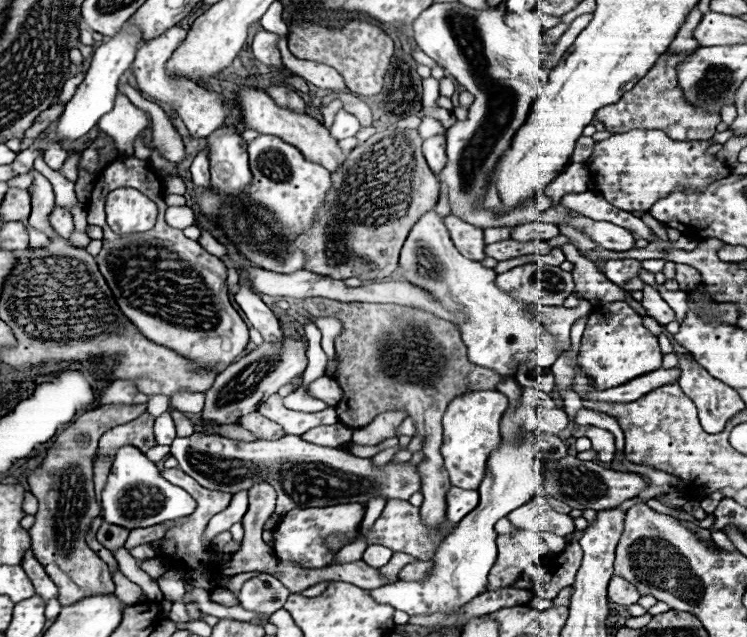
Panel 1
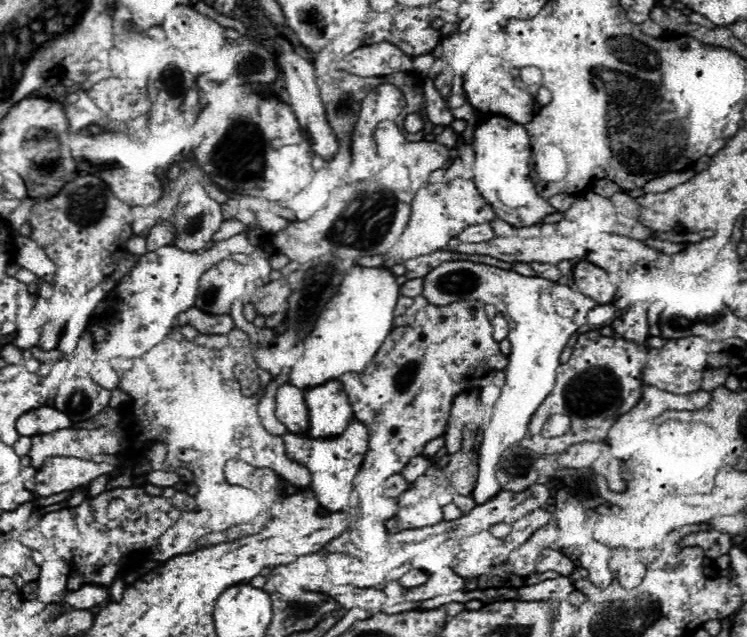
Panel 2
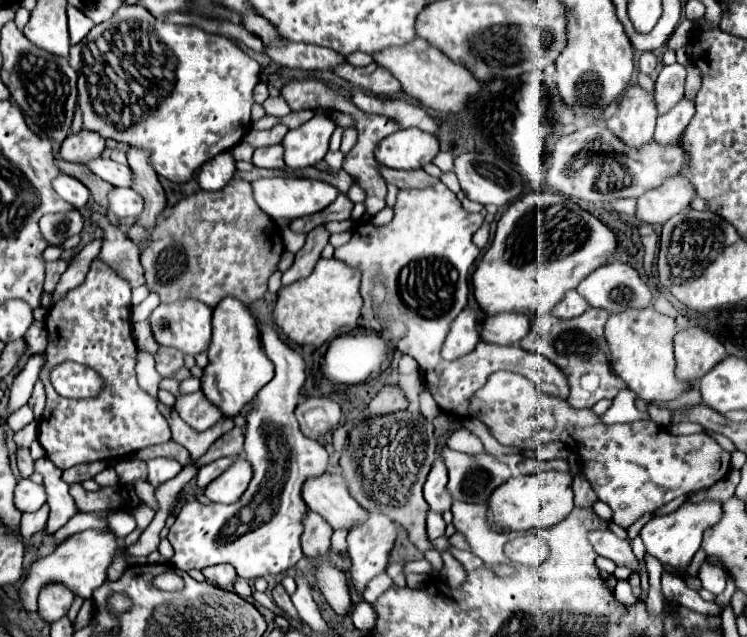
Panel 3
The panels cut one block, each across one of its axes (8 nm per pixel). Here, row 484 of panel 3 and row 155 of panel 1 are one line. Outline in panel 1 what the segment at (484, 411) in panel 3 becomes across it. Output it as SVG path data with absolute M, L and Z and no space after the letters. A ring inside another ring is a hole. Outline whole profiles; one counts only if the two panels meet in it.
M630 130L624 134L614 134L602 142L596 142L594 152L586 164L592 170L596 170L596 174L594 174L596 192L602 194L604 200L608 200L612 206L624 208L626 212L650 210L656 200L672 194L674 190L704 190L708 184L730 176L730 166L718 162L712 154L704 152L708 146L712 146L712 142L672 140L672 138L668 138L668 134L664 130Z

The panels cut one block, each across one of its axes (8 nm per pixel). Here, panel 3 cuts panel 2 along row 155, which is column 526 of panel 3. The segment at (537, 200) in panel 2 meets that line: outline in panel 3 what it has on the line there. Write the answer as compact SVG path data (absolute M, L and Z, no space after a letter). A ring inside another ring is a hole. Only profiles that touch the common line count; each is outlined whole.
M538 472L530 476L516 476L504 482L488 500L488 524L498 532L550 528L562 522L574 508L572 474L570 472Z

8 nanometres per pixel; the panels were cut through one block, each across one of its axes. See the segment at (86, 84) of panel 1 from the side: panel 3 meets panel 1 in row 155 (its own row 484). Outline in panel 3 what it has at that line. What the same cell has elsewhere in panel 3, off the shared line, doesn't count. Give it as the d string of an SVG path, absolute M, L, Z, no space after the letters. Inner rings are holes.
M20 480L14 490L14 500L16 508L20 508L22 512L36 512L42 504L46 504L48 496L44 486L38 486L30 480Z

